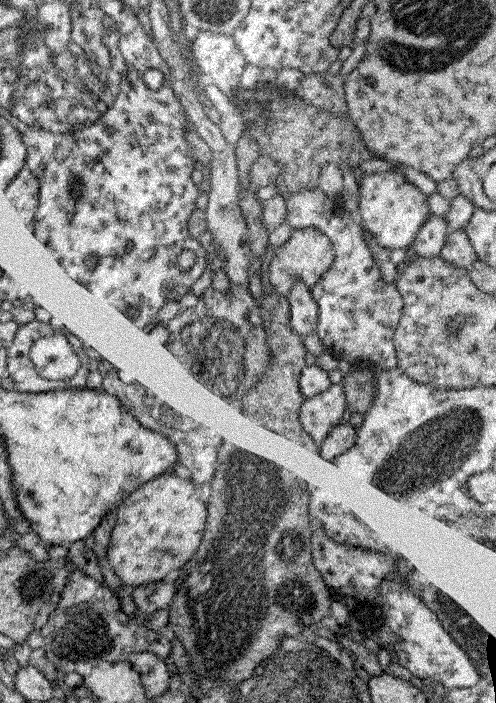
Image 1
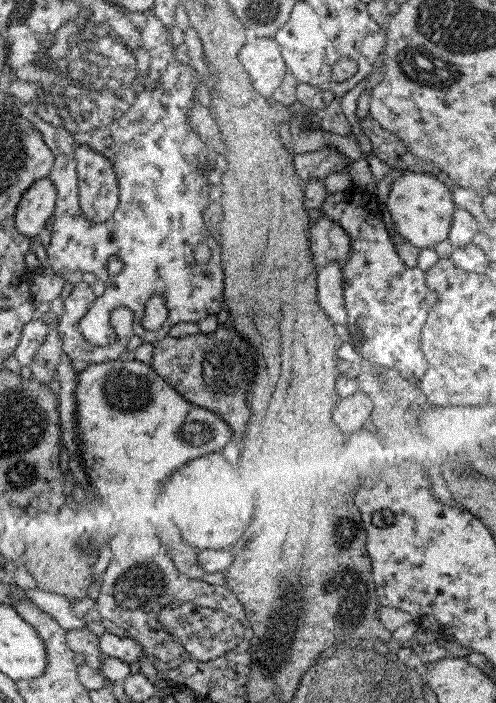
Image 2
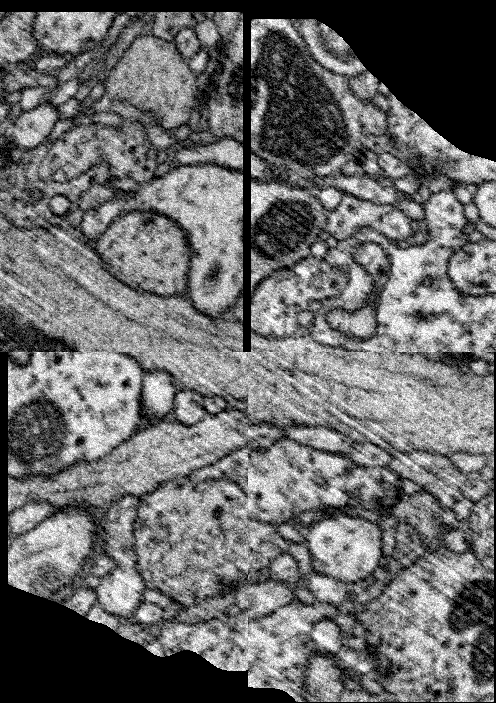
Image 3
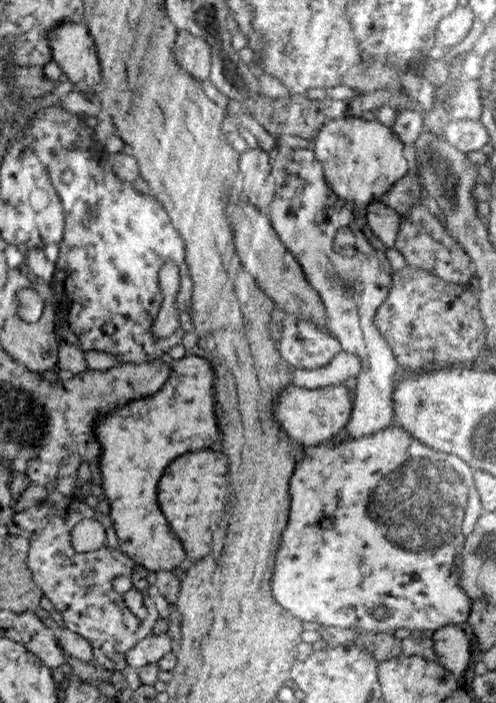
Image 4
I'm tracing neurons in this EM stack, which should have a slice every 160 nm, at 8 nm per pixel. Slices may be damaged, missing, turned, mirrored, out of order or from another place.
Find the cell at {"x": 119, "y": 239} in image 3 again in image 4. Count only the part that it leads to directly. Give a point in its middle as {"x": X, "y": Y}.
{"x": 192, "y": 492}

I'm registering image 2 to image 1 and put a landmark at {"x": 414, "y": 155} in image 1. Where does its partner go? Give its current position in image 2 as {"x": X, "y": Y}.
{"x": 447, "y": 170}

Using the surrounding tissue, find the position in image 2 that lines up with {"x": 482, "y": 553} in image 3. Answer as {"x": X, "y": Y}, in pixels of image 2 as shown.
{"x": 369, "y": 76}

